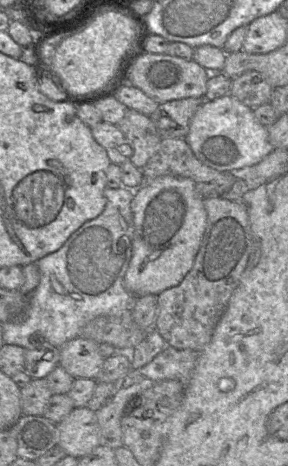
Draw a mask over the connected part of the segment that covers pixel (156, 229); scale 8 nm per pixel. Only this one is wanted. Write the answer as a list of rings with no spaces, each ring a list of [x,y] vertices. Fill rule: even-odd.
[[[172,175],[144,182],[134,190],[136,195],[131,202],[134,225],[132,258],[124,276],[124,286],[136,297],[158,295],[168,288],[179,285],[194,264],[207,226],[204,198],[196,190],[196,184],[192,179]]]

